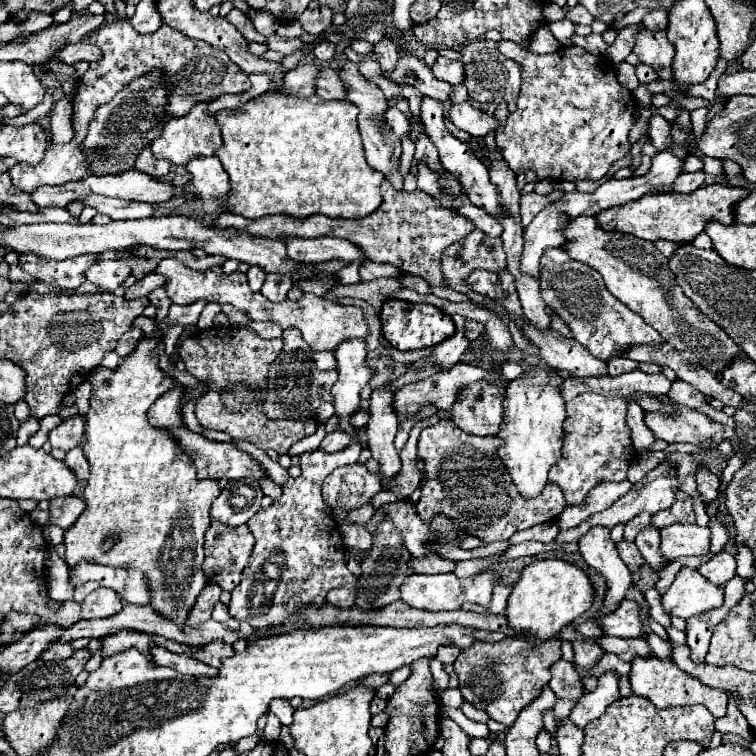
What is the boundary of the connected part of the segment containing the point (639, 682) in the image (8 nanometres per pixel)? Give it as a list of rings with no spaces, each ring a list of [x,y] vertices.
[[[637,657],[631,661],[631,687],[635,695],[651,699],[651,703],[659,709],[667,707],[685,707],[685,705],[705,705],[713,717],[723,717],[727,711],[727,695],[721,689],[713,689],[691,677],[689,673],[675,667],[675,663],[661,661],[657,657]]]

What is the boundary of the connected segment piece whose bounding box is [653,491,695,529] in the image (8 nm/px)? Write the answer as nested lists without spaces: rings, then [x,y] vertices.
[[[683,491],[675,493],[675,503],[669,509],[659,511],[659,513],[653,515],[653,525],[657,529],[673,525],[673,523],[695,523],[693,499]]]

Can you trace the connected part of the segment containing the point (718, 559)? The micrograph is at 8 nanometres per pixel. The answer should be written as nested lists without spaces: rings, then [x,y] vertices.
[[[727,551],[717,553],[713,559],[705,561],[697,569],[709,583],[725,585],[729,579],[735,577],[735,557]]]

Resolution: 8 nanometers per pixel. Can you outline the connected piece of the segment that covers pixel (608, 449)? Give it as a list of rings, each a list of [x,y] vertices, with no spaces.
[[[581,393],[565,403],[567,419],[563,423],[563,457],[549,471],[549,483],[561,487],[567,505],[583,505],[587,493],[603,481],[623,481],[629,465],[637,459],[627,427],[627,401],[623,397],[607,399],[597,393]]]

